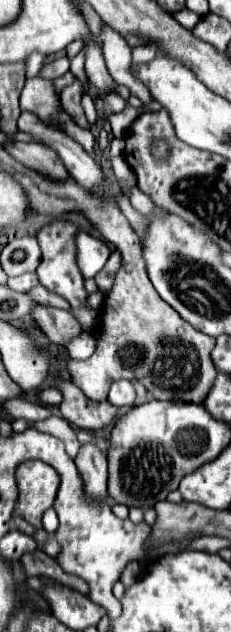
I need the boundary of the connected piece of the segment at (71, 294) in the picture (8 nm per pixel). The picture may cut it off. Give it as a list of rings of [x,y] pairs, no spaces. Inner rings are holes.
[[[55,220],[53,224],[47,224],[45,228],[41,228],[37,240],[41,244],[42,260],[36,272],[40,284],[43,284],[47,290],[51,290],[51,292],[63,296],[65,300],[69,300],[71,312],[79,320],[81,328],[85,332],[91,332],[97,324],[97,312],[87,312],[83,308],[83,300],[87,298],[87,292],[83,288],[83,276],[81,276],[81,272],[75,264],[75,242],[73,242],[75,232],[77,232],[77,228],[67,220]]]

